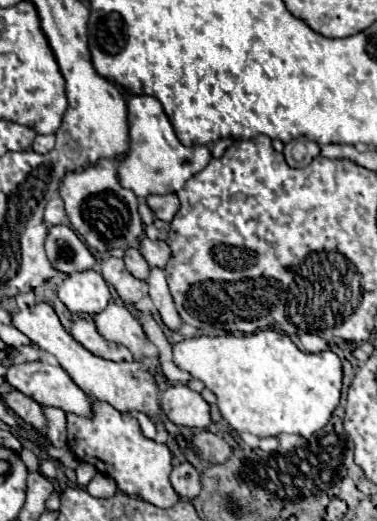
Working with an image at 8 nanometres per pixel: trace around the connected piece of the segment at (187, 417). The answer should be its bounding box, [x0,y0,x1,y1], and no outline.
[162,383,210,429]

